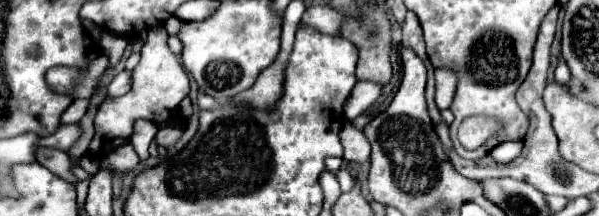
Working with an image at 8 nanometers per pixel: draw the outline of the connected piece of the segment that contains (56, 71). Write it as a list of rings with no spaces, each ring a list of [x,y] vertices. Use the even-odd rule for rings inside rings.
[[[98,56],[86,68],[68,68],[68,66],[54,66],[46,72],[46,82],[50,90],[58,94],[68,94],[72,100],[90,98],[98,86],[100,76],[106,70],[106,56]]]

